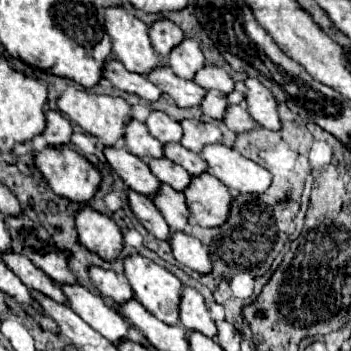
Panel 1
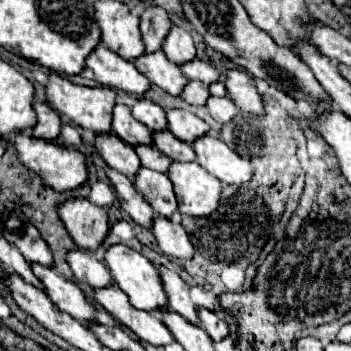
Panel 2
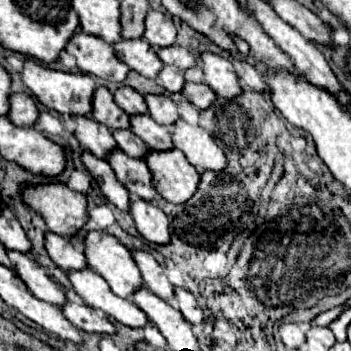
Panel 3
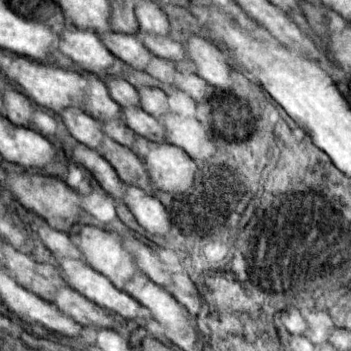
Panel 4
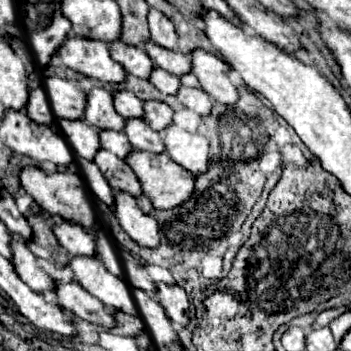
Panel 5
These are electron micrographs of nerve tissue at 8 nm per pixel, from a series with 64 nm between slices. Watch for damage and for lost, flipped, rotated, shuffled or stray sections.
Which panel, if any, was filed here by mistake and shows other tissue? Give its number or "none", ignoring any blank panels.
none

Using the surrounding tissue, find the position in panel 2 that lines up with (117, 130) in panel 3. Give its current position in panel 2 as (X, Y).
(133, 139)

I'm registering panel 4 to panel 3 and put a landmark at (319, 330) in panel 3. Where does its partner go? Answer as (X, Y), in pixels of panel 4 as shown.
(325, 320)

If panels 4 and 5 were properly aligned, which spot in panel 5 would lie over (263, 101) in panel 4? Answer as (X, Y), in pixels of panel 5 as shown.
(275, 123)

